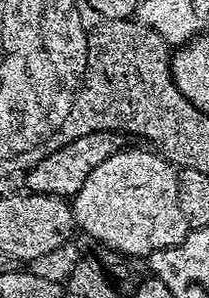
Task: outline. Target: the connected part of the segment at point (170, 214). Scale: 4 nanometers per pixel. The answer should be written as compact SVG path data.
M126 148L103 160L87 176L83 188L74 195L71 205L74 223L80 231L82 229L87 232L93 238L92 241L127 255L147 258L156 251L182 243L190 231L187 220L180 211L177 170L153 150L149 152L139 148Z

